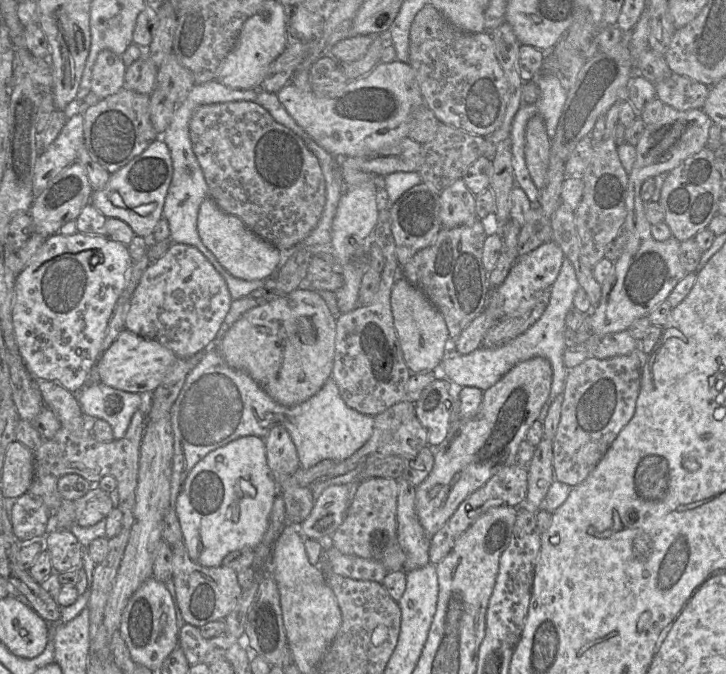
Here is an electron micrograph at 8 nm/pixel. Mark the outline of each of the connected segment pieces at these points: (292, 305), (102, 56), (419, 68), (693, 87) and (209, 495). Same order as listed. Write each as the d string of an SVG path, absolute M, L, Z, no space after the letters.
M298 288L286 296L280 296L279 298L272 300L269 303L257 305L256 307L245 312L230 327L221 341L214 345L216 346L217 351L223 360L230 367L246 372L275 402L286 407L293 407L305 402L310 397L315 395L323 387L327 380L331 378L335 353L335 339L336 318L330 313L323 298L316 291Z
M102 50L92 68L91 92L101 100L117 93L125 84L126 66L122 57Z
M430 3L415 16L409 36L409 62L428 108L442 124L488 136L502 124L509 85L495 54L490 33L463 33Z
M671 73L655 84L656 97L679 111L702 109L710 87L686 76Z
M257 436L240 437L227 445L219 447L208 453L192 468L176 500L175 510L183 533L183 542L185 543L190 559L201 566L217 567L222 565L223 559L230 552L244 547L255 548L261 542L265 532L267 531L269 516L277 494L278 485L267 465L265 440L263 438Z

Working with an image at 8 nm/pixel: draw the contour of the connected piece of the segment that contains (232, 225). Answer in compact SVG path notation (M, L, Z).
M211 197L200 205L197 227L203 244L236 278L246 281L268 278L279 263L279 249L253 233L240 218L222 211Z

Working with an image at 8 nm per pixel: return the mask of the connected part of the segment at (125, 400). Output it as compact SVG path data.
M87 383L76 395L85 417L88 420L102 419L108 422L112 427L114 440L118 440L124 437L133 414L138 409L143 410L143 412L145 413L146 395L151 395L151 394L139 394L133 392L126 392L123 390L118 390L110 386L104 385L102 383Z

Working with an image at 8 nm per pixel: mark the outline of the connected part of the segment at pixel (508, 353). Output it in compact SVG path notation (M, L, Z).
M564 257L562 267L550 288L549 303L541 317L524 333L508 343L497 348L480 347L467 355L449 356L443 359L438 370L443 377L461 387L476 387L483 392L497 383L516 364L535 358L547 359L553 370L551 390L536 420L543 422L553 400L563 394L568 369L564 365L563 354L566 349L564 342L565 319L568 311L573 306L573 299L580 288L575 270L571 262Z

